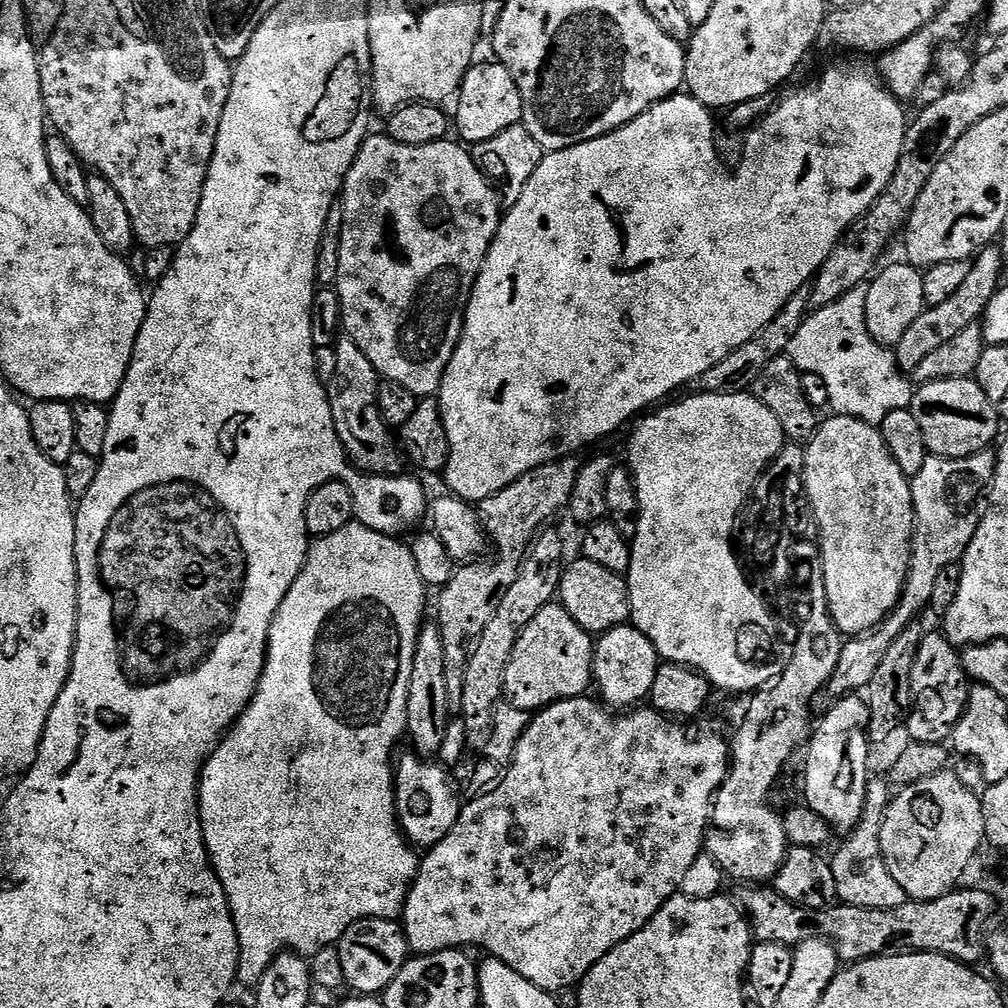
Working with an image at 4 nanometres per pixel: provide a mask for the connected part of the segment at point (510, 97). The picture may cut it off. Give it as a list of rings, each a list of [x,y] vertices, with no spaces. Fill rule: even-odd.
[[[498,62],[491,63],[473,63],[464,75],[460,91],[454,97],[454,132],[457,132],[455,135],[468,146],[498,138],[502,130],[510,130],[524,118],[522,94],[518,94],[518,82],[514,82],[514,74],[510,74],[510,70],[506,70],[506,66]]]

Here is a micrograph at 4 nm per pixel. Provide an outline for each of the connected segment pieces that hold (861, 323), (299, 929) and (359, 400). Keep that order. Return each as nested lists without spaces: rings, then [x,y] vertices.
[[[867,287],[850,290],[838,302],[805,316],[798,334],[790,338],[787,355],[801,373],[818,374],[826,382],[828,408],[837,416],[858,418],[878,426],[886,414],[911,409],[914,384],[896,364],[891,347],[879,344],[866,326]]]
[[[353,522],[342,526],[342,530],[338,530],[338,534],[330,534],[329,536],[321,536],[309,547],[308,557],[302,566],[302,570],[298,574],[298,578],[294,582],[294,586],[290,586],[290,594],[286,594],[286,598],[282,598],[282,606],[278,606],[274,622],[270,626],[270,634],[268,635],[268,655],[264,657],[264,672],[260,676],[260,681],[256,687],[248,705],[236,720],[235,724],[228,729],[227,736],[216,745],[212,755],[208,757],[204,763],[204,771],[200,777],[200,821],[202,822],[202,834],[204,835],[204,845],[208,851],[208,859],[212,865],[212,869],[216,872],[216,877],[222,882],[222,890],[228,899],[228,905],[232,911],[234,918],[234,926],[238,934],[238,946],[240,947],[240,961],[238,962],[238,970],[236,971],[236,979],[242,985],[255,986],[262,978],[262,974],[266,974],[266,966],[270,966],[270,962],[280,952],[297,952],[299,956],[310,958],[314,954],[318,954],[318,950],[323,948],[331,948],[340,943],[342,934],[350,925],[359,920],[373,920],[374,918],[382,918],[383,920],[396,920],[403,913],[404,900],[408,896],[408,892],[412,889],[412,882],[416,878],[416,871],[420,868],[421,857],[418,855],[417,849],[404,839],[399,823],[396,819],[396,786],[394,783],[394,756],[392,760],[392,751],[396,748],[400,736],[405,735],[408,727],[408,687],[410,686],[410,666],[414,662],[414,650],[416,649],[416,639],[422,627],[424,616],[424,592],[426,586],[422,582],[422,578],[418,574],[418,570],[414,566],[414,558],[412,557],[411,547],[399,544],[400,540],[388,536],[385,533],[378,533],[366,526]]]
[[[347,338],[335,341],[334,347],[334,378],[330,378],[326,391],[344,455],[348,457],[351,467],[361,472],[382,476],[401,475],[402,452],[376,405],[378,377],[374,366],[370,366],[370,358],[366,358],[366,354],[362,354],[362,350],[358,350],[358,346]]]

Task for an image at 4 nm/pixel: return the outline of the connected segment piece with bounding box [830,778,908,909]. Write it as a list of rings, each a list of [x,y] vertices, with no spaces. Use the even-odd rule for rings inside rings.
[[[869,779],[864,798],[863,816],[856,827],[845,837],[846,842],[839,848],[830,863],[834,870],[835,890],[837,899],[860,909],[893,909],[907,903],[907,896],[898,882],[886,870],[885,860],[881,854],[881,824],[884,812],[891,803],[892,792],[885,780]]]

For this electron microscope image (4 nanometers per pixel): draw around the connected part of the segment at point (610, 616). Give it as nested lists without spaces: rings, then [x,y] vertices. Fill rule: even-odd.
[[[583,558],[569,563],[560,573],[560,590],[558,603],[590,634],[603,634],[612,628],[617,628],[629,623],[632,611],[630,610],[630,598],[628,597],[627,579],[614,570],[605,570],[598,566],[598,562],[590,562]]]

